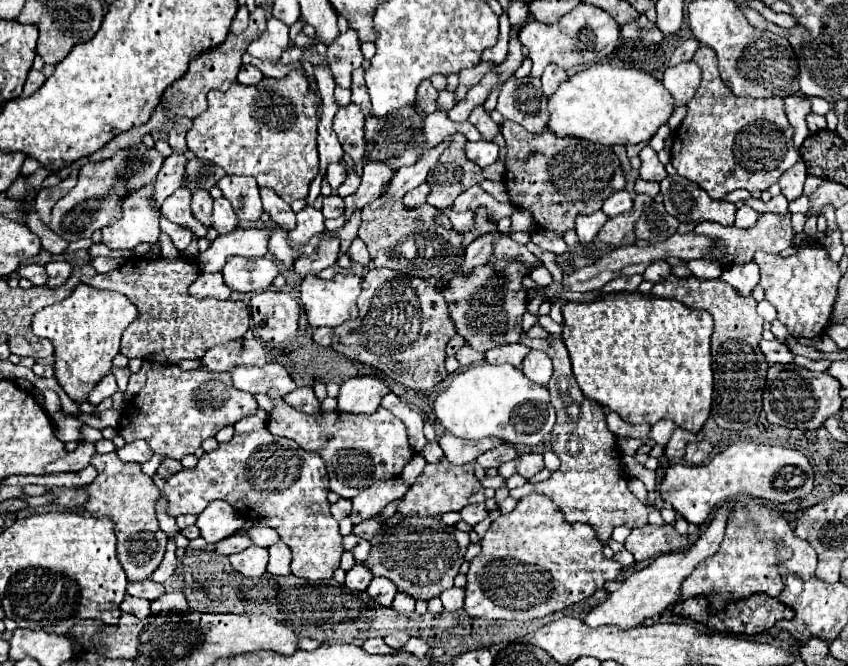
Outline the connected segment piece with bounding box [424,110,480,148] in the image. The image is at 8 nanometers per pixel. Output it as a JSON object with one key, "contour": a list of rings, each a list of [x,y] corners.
{"contour":[[[436,110],[436,112],[424,116],[426,148],[432,148],[432,146],[440,144],[446,136],[452,136],[454,132],[462,132],[468,140],[480,140],[480,132],[474,130],[474,126],[470,122],[456,124],[446,116],[446,110]]]}

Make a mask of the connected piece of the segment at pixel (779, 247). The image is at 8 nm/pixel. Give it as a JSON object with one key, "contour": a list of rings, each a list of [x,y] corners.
{"contour":[[[788,212],[788,214],[760,214],[758,222],[756,222],[752,228],[748,228],[748,230],[740,230],[740,228],[736,228],[736,226],[720,226],[720,224],[716,224],[716,222],[700,222],[700,224],[696,226],[694,234],[708,234],[708,236],[712,236],[712,238],[720,238],[720,240],[726,244],[728,264],[724,262],[724,266],[730,266],[730,264],[746,264],[746,262],[752,260],[752,256],[754,256],[756,250],[766,250],[766,252],[772,252],[772,254],[780,254],[784,248],[792,246],[794,230],[792,230],[790,216],[792,216],[790,212]]]}

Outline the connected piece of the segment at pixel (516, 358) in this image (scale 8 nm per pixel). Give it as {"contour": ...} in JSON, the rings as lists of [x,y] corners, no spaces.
{"contour":[[[516,342],[516,344],[506,344],[506,346],[496,346],[492,350],[488,350],[484,356],[490,364],[512,364],[512,366],[520,366],[524,356],[530,352],[530,348],[526,348],[524,344]]]}

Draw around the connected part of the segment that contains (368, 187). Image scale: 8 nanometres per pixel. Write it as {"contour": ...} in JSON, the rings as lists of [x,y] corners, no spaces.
{"contour":[[[376,162],[366,164],[358,190],[354,194],[350,194],[350,196],[344,198],[344,202],[346,202],[346,210],[344,210],[346,220],[350,220],[350,216],[352,216],[354,210],[362,210],[368,202],[372,202],[376,196],[380,196],[384,184],[392,176],[394,176],[394,172],[388,170],[388,166],[384,166],[380,162],[378,164]]]}

